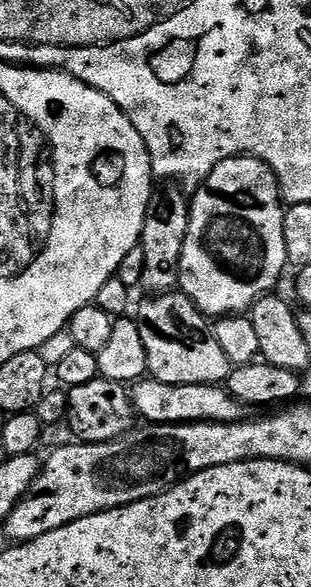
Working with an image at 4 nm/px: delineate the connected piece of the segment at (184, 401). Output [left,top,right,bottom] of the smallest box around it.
[132,379,246,426]

